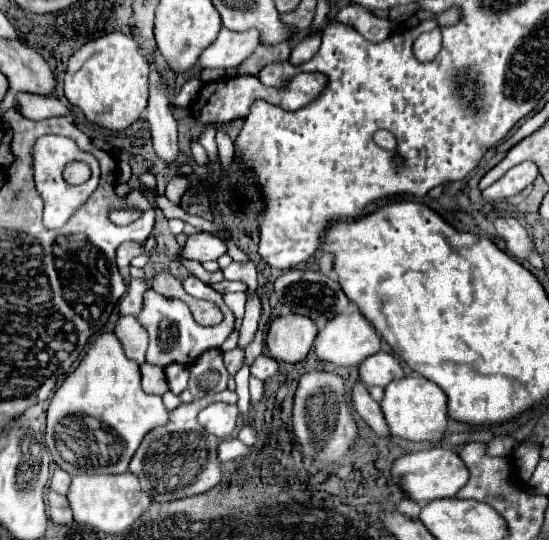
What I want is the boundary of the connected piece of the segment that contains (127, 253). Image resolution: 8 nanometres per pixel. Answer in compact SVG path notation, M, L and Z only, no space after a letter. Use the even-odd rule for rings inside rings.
M124 242L120 248L118 248L118 256L116 256L116 264L120 268L120 272L126 276L128 274L128 266L130 266L130 260L138 254L142 254L142 244L136 244L136 242Z

